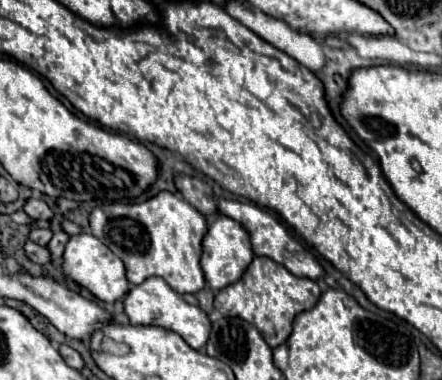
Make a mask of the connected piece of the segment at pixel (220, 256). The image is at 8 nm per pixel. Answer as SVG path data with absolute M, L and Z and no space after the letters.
M217 216L217 218L213 218L213 222L209 222L201 248L203 250L201 250L199 264L203 268L207 286L215 292L221 290L223 286L229 286L231 282L237 282L239 274L243 274L243 266L247 266L247 262L251 262L251 258L253 258L249 234L245 232L245 228L241 224L237 224L235 220L231 220L227 216Z

